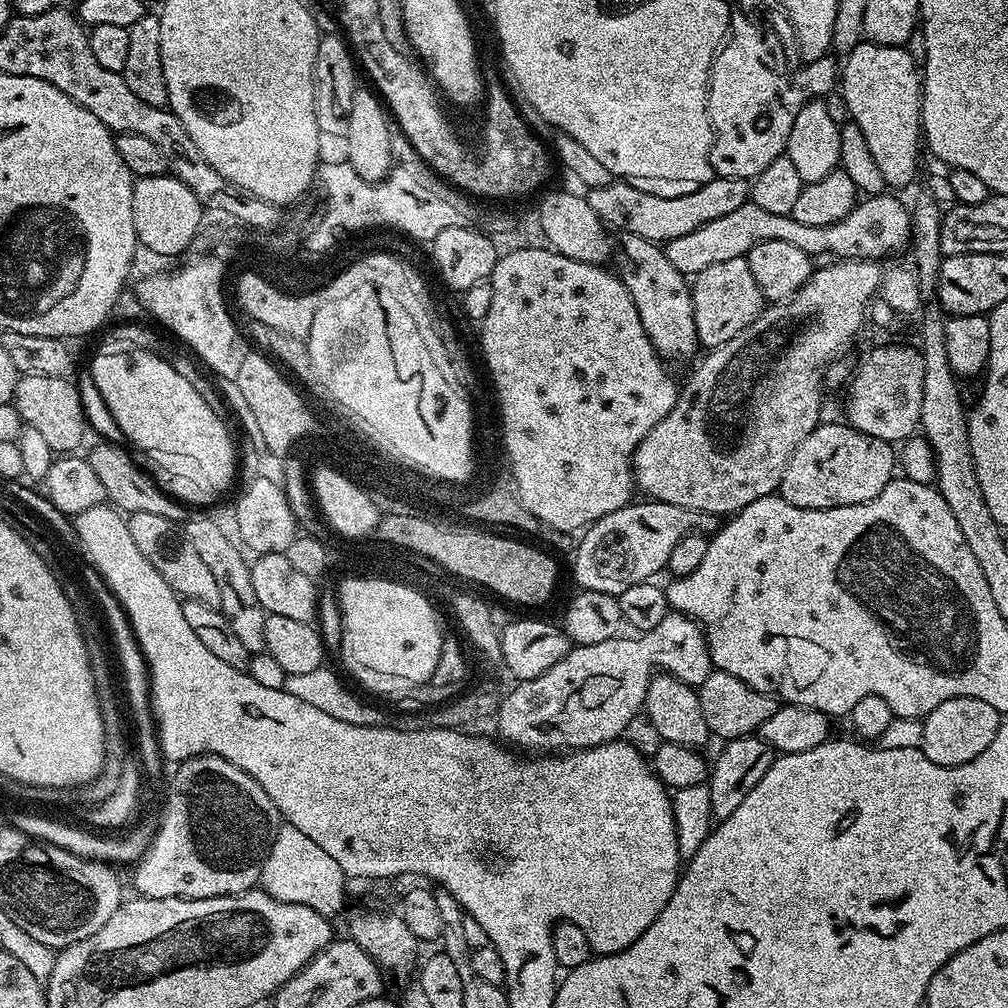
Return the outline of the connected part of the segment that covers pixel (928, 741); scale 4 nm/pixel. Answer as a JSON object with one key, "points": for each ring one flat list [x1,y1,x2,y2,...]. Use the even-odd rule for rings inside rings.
{"points":[[963,696,942,702,942,706,923,717,923,721,926,758,938,766,958,766,978,758,978,754,982,754,982,750,994,742,994,734,998,734,1002,723,1002,713,994,710,990,702]]}

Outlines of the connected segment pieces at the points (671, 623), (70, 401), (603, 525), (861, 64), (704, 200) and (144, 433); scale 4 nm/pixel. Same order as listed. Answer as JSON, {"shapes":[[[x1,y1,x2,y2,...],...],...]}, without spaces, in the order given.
{"shapes":[[[668,611,662,618,662,622,658,622,658,626,654,626,654,630,637,635,635,638,637,640,631,640,630,637,624,634,619,638,604,642,596,642,593,645,574,646,566,655,564,655,562,662,556,662,554,666,550,666,550,670,546,670,546,674,542,674,538,678,519,681,519,683,515,685,516,689,514,689,509,696,505,695,503,699,501,699,500,709,496,711,494,725,496,724,497,730,500,731,501,737,499,736,499,739,507,742,516,750,524,750,520,748,529,748,529,750,532,751,529,753,532,754,560,754,565,750,579,750,582,748,593,748,599,744,608,744,611,740,623,737,625,735,624,731,628,728,628,723,630,723,636,715,641,715,644,707,644,699,646,698,646,690,650,686,652,677,657,670,693,686,698,686,702,682,706,682,706,678,714,670,708,643,706,642,700,625,697,624,696,621,691,620,689,616,683,616,681,612]],[[42,374,21,376,16,384,14,403,25,425,42,433,54,454,72,454,86,429,84,400,71,379,46,378]],[[649,499,648,504,629,502,625,508,614,510,583,529,579,537,580,545,576,548,576,561,572,564,572,576,576,579,576,588,586,591,602,591,615,597,621,596,630,586,651,581,655,572,664,572,668,567,670,550,678,546,678,542,690,532,712,534,717,531,717,517,708,512,691,512,682,506,670,506,660,500]],[[861,42,861,43,857,44,856,46,854,46,852,52,850,52,849,54,847,54,843,57,842,67,839,69,839,72,838,72,838,95,841,98,843,98,843,100,846,102,850,120,857,124,859,130,862,130,862,135,864,138,866,138,866,143,867,143,868,147,870,148,871,157,874,158,875,165,878,166,878,169,881,170,882,178,885,179,887,187,892,190,900,190,900,189,896,189,896,188,902,188,902,190,907,189,909,187,909,185,912,184,913,181,915,181,917,179,916,166,920,162,920,148,921,148,921,152,922,152,922,129,920,126,920,98,922,95,922,72,921,72,921,69,918,67,917,57,910,55,907,47,904,47,904,46,886,46,885,44,873,44,871,42]],[[716,176,710,182,684,190,681,196,659,196,644,188,647,187,632,182,613,182,587,189,586,199,590,210,594,210,605,225,613,224,620,232,638,234,638,238,657,242,682,238,682,234,690,234,690,230,698,230,706,226,706,222,714,222,714,218,723,218,750,200,749,181,729,176]],[[97,351,92,360,92,384,108,407,120,432,133,444,137,453,145,452,160,468,172,476,193,484,200,492,224,492,236,476,236,448,232,436,223,424,221,413,215,412,203,401,202,395,175,370,168,358,149,351,130,351,124,354,106,354]]]}

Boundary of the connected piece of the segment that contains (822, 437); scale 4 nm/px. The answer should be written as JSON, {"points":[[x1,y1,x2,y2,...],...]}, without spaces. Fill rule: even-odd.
{"points":[[821,422,794,450,782,474,778,494,799,508,850,506,882,494,897,468,898,452,889,441,860,432,847,422]]}

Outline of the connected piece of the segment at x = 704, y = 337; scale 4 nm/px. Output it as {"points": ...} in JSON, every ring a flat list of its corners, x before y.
{"points":[[745,257,729,258,727,262,717,262,714,266,706,266,691,281,692,301,694,302,694,322,698,330,700,343,705,349,711,350,730,342,746,326,750,326,760,317,766,307,766,301,758,290,758,282,754,282,754,274,750,274,750,266]]}

